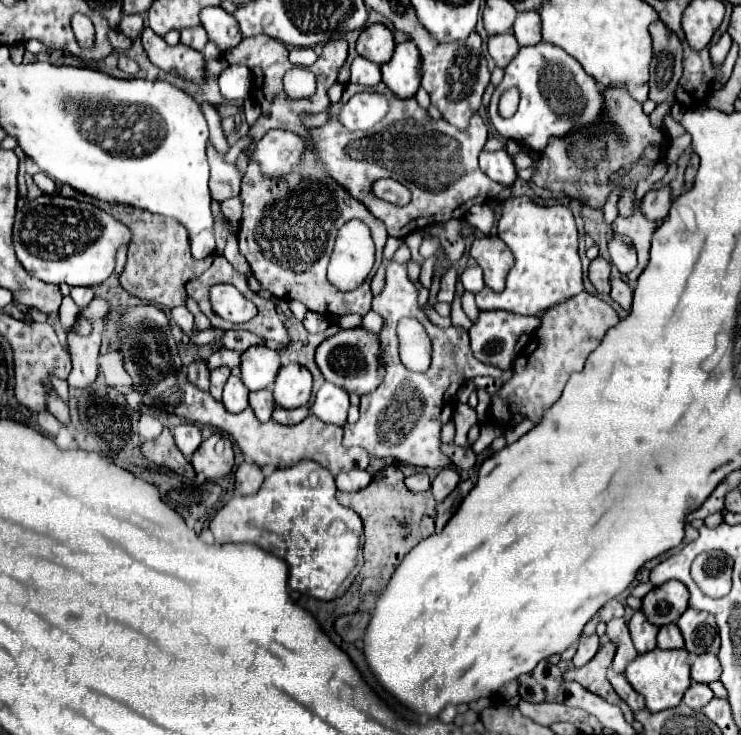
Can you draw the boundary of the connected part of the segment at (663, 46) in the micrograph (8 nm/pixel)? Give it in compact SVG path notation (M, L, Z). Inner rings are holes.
M661 21L649 27L653 39L653 61L649 79L649 99L659 103L675 103L675 89L681 79L681 41Z

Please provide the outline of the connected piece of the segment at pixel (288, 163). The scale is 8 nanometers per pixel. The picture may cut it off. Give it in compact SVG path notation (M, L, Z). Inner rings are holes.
M271 129L257 143L255 159L261 165L261 171L271 177L287 175L301 161L305 143L299 135L283 129Z

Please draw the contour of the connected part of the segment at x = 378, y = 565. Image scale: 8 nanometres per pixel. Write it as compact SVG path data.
M397 465L383 467L383 477L373 479L361 491L355 493L337 493L337 501L345 507L351 507L365 525L365 545L363 557L365 565L355 577L349 591L335 603L323 603L317 599L307 599L305 607L313 613L313 617L323 625L325 631L333 631L333 623L337 617L353 611L367 611L371 613L375 601L379 599L381 591L387 587L393 571L401 563L401 559L425 537L433 535L435 531L435 499L431 491L413 493L407 489L403 471Z

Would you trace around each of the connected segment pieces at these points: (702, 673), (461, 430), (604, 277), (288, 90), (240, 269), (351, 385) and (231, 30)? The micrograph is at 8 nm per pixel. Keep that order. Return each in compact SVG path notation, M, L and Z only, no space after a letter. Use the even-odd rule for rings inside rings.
M713 653L699 655L691 665L691 679L697 683L713 683L721 677L719 659Z
M458 403L453 410L453 421L455 421L455 427L457 427L455 443L461 445L461 447L469 447L467 445L467 433L475 423L479 423L477 411L467 403Z
M597 257L595 261L591 261L589 265L589 279L595 285L597 293L607 295L609 293L609 283L611 283L611 263L605 261L603 257Z
M293 67L283 77L283 89L289 99L305 99L315 91L315 75L305 67Z
M233 233L229 235L227 247L225 247L225 251L223 251L223 257L233 265L233 269L237 269L237 273L241 273L241 275L245 275L245 277L251 275L249 263L243 259L243 255L241 255L241 251L239 251L239 247L237 247L237 237L235 237Z
M355 327L355 329L343 329L337 335L325 339L317 347L315 361L329 383L345 389L347 393L365 395L369 391L375 391L381 385L383 367L381 367L379 355L381 355L379 337L369 335L369 331L363 331L363 327Z
M205 7L201 11L201 25L209 35L209 41L217 43L225 53L237 47L237 41L243 39L237 19L221 7Z

